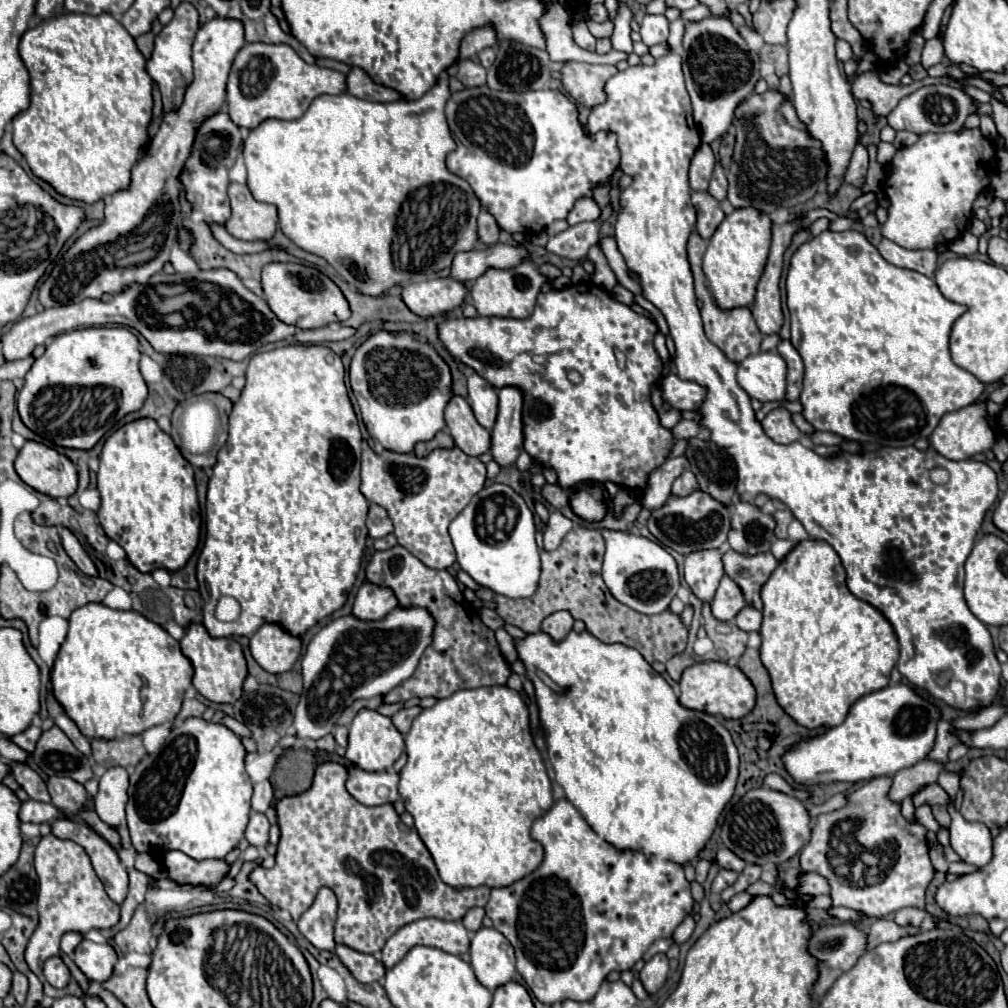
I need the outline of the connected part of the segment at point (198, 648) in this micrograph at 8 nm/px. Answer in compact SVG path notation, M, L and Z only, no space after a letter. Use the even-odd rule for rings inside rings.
M192 623L186 629L186 635L180 641L180 645L182 645L182 653L190 659L194 667L192 685L202 697L206 697L212 703L234 703L240 699L242 683L248 671L246 671L246 659L244 659L242 647L238 645L236 639L226 639L226 637L212 639L202 625Z

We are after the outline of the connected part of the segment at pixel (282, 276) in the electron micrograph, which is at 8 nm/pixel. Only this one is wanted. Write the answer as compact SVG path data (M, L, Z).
M268 263L262 269L262 289L272 313L282 323L298 329L318 329L330 323L342 323L350 317L348 301L342 291L314 267L300 263Z

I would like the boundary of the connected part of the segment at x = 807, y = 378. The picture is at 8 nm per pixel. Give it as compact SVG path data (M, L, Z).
M824 231L800 245L786 277L786 295L792 323L790 341L804 361L802 415L816 431L830 431L858 443L914 445L916 439L930 437L944 413L972 405L984 391L984 383L954 365L948 351L950 329L966 305L948 301L932 279L884 261L858 231Z

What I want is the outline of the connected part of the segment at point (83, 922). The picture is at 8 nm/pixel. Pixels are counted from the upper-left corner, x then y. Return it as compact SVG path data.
M54 835L42 837L36 847L34 865L40 881L38 913L40 923L26 947L26 963L32 973L42 975L42 965L48 957L60 953L60 939L66 931L86 933L90 929L108 929L118 923L120 909L104 891L102 881L94 873L86 851L74 841L62 841Z

